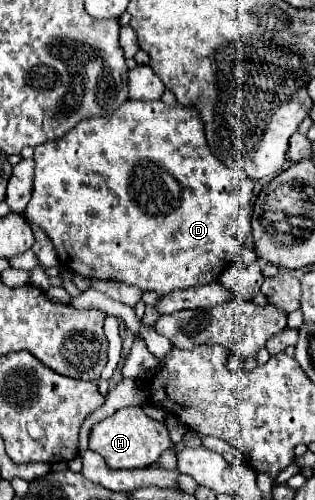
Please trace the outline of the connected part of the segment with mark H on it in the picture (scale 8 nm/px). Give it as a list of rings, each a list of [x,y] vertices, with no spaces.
[[[141,407],[117,409],[111,417],[93,425],[89,449],[97,451],[111,469],[145,469],[159,461],[161,453],[171,447],[169,431],[163,423],[147,417]]]

